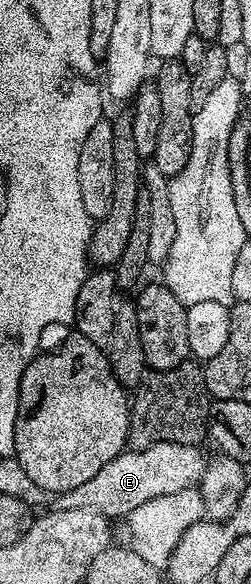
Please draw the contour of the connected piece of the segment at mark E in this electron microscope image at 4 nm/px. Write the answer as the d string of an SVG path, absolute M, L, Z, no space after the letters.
M161 442L136 452L124 450L120 456L113 458L113 462L109 462L109 466L101 466L101 471L93 474L85 486L58 493L54 497L54 507L58 510L88 508L108 518L126 518L133 510L137 510L137 506L153 498L196 487L203 471L207 469L207 460L199 451L196 446L181 446L173 442Z

